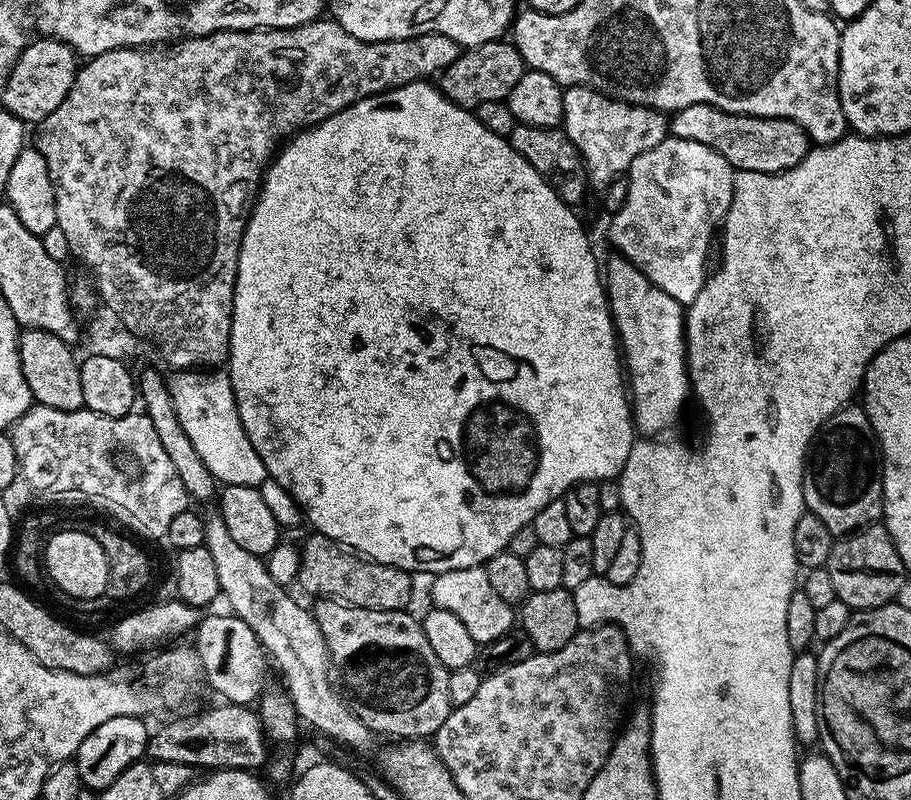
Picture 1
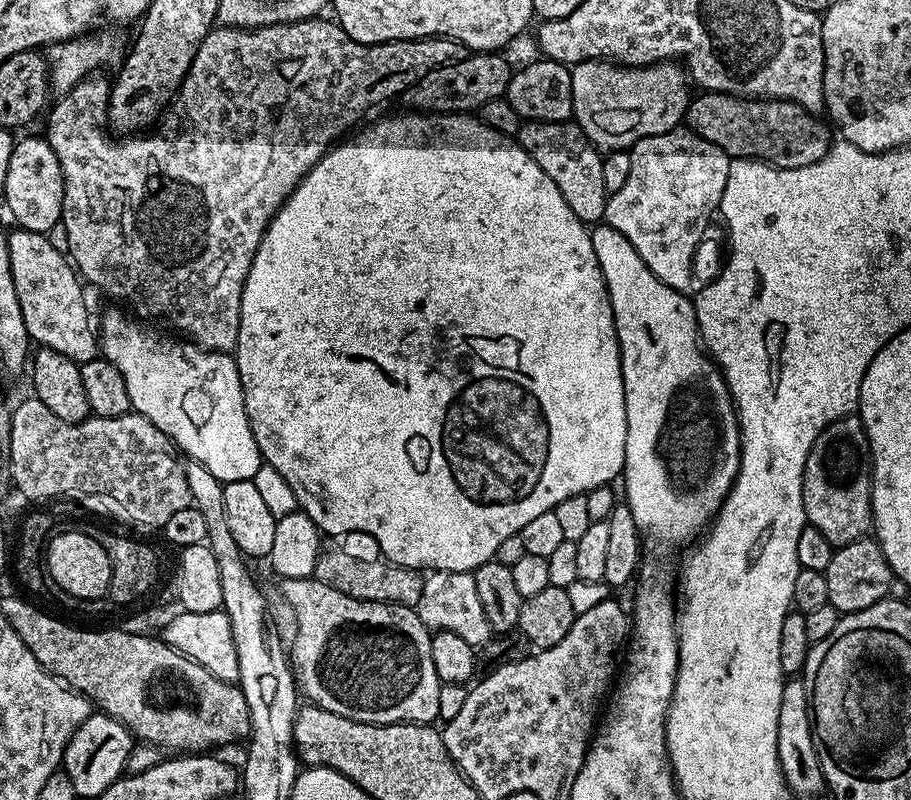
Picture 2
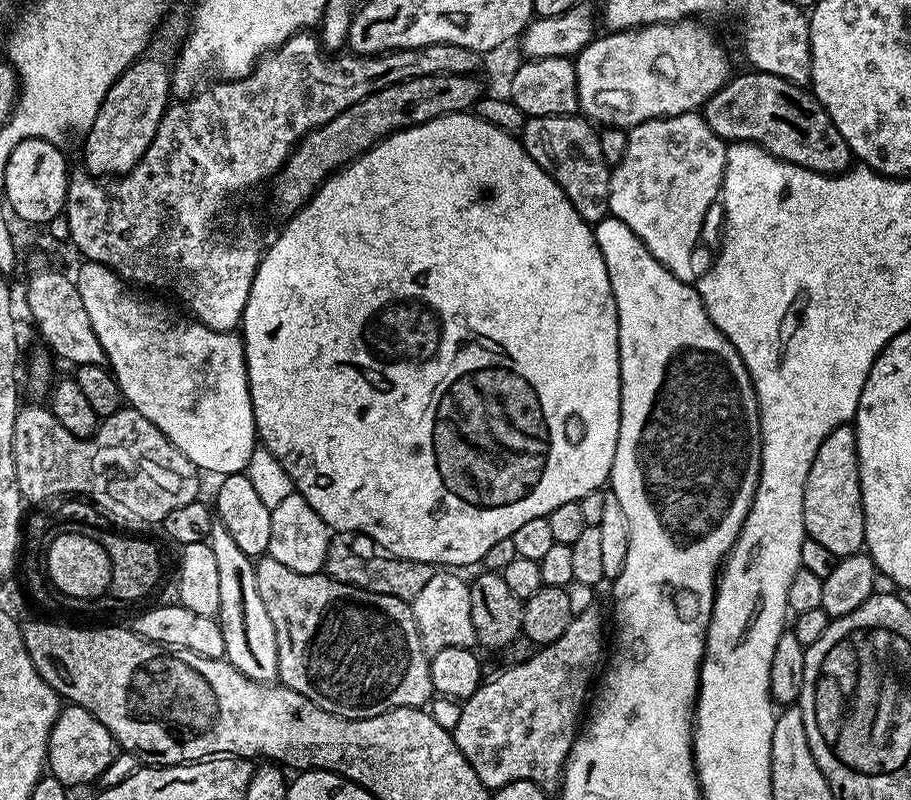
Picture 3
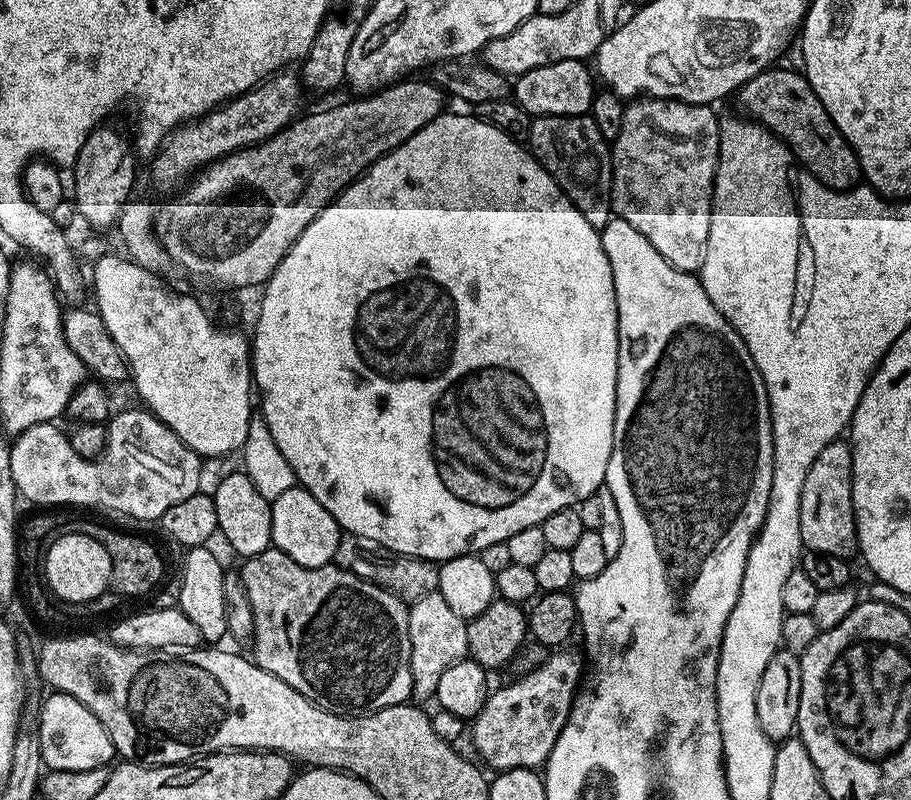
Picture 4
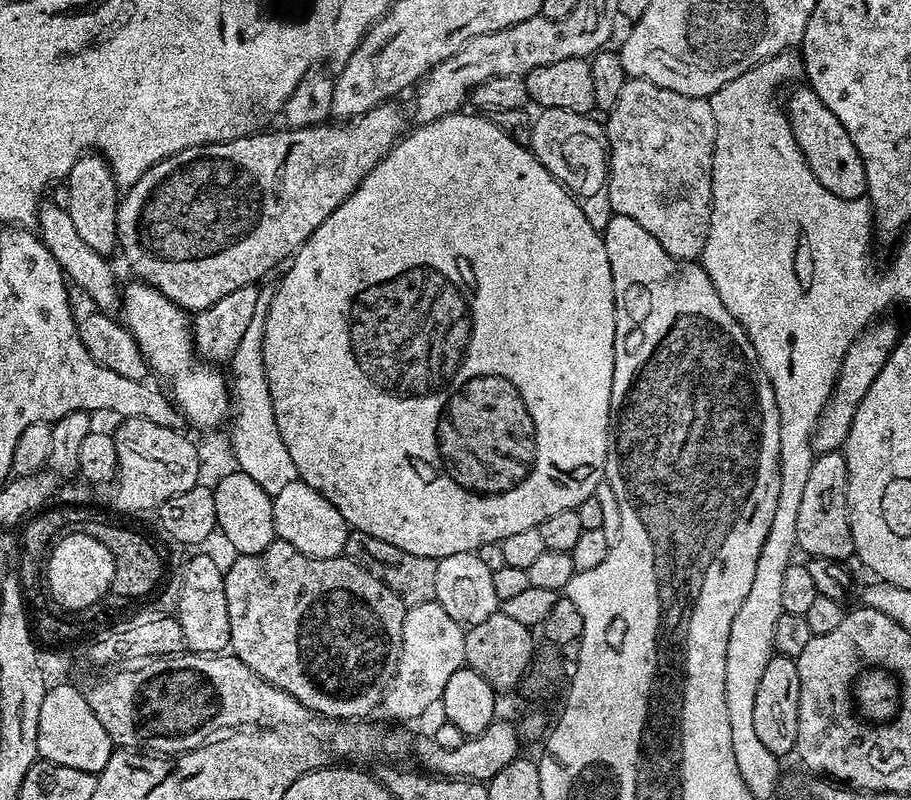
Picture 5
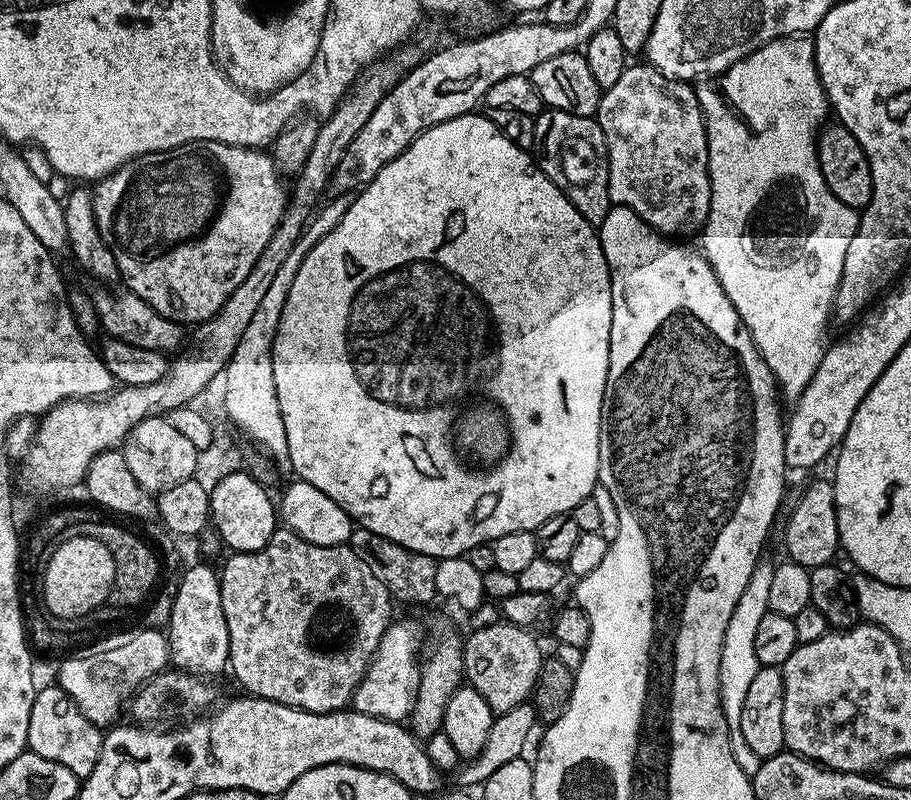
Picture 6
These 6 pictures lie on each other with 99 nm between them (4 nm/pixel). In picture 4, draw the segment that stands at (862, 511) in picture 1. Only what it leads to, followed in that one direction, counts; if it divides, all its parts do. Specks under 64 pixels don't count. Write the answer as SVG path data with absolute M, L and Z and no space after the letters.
M843 439L830 441L814 458L806 482L802 482L802 502L798 510L801 545L809 552L834 554L845 558L858 552L856 515L852 501L852 449Z

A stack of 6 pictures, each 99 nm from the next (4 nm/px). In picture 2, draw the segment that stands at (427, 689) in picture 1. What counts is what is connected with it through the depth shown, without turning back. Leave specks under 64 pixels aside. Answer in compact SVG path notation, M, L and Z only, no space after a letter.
M290 578L279 581L279 595L288 603L290 610L294 610L296 619L296 636L290 641L290 663L296 678L299 691L308 695L311 703L320 708L330 710L334 714L342 714L342 718L357 720L360 724L399 724L411 722L413 724L432 724L438 717L438 690L440 679L438 670L434 670L434 658L430 658L430 646L433 633L422 622L415 608L407 608L401 604L383 604L382 602L366 602L358 598L350 598L350 594L342 594L342 590L334 590L334 586L326 586L326 582L315 578Z

